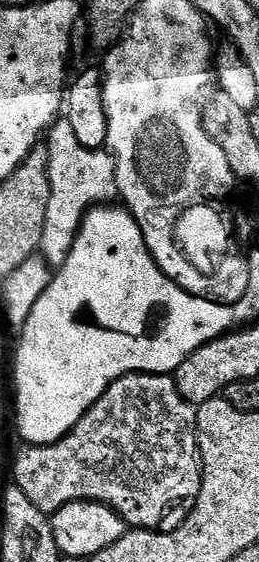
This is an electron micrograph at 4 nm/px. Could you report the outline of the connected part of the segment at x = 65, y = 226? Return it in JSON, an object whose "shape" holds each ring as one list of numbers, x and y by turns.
{"shape":[[76,140,60,151,58,157,47,159,46,167,52,188,52,208,47,211,46,230,43,231,42,242,38,248,42,251,41,257,48,266,65,267,66,260,71,259,77,247,78,234,80,232,81,235,88,213,97,206,113,203,119,197,117,166,116,157,111,151,104,148,85,148]]}

